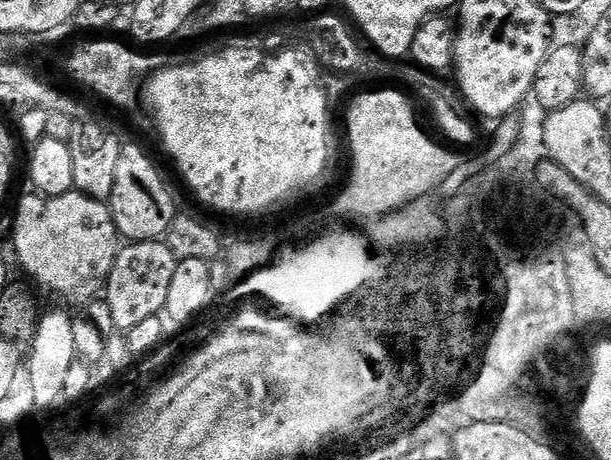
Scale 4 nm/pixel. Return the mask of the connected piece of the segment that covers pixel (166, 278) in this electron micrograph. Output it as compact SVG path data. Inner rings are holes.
M139 240L129 242L118 251L115 266L103 289L104 295L121 296L109 308L112 327L128 330L166 311L167 294L170 293L171 278L178 264L177 255L161 240Z

